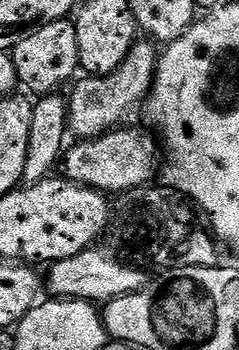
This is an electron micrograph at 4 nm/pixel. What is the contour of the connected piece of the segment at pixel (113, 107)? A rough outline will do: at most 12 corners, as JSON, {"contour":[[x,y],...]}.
{"contour":[[144,37],[114,73],[81,78],[67,96],[77,140],[117,130],[156,79]]}

